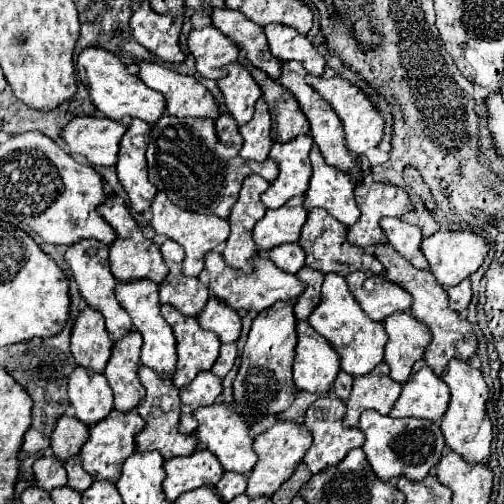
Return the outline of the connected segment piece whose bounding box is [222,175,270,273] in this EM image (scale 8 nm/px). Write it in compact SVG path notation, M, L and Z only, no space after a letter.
M250 175L248 179L244 179L240 197L228 219L232 233L226 241L226 249L224 249L222 257L230 267L242 269L246 273L254 271L252 259L254 259L258 247L252 239L252 229L254 229L256 221L260 221L260 217L266 213L266 207L260 201L260 195L268 187L270 187L270 183L266 179L262 179L260 175Z

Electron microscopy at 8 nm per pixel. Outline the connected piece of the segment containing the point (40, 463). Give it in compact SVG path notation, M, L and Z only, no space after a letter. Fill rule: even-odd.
M40 457L34 463L34 475L36 475L36 485L44 491L54 491L58 487L66 485L66 471L64 463L56 457Z

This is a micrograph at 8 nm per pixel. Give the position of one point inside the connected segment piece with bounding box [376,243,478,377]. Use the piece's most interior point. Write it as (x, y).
(452, 337)

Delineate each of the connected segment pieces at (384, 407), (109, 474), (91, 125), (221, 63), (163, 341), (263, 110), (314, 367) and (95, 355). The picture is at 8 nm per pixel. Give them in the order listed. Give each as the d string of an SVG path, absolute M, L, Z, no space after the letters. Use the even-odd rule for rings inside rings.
M380 363L370 375L356 377L352 395L346 403L348 411L344 417L344 427L358 427L360 415L366 409L374 409L380 415L388 415L400 397L402 385L390 379L390 369L386 363Z
M112 411L108 415L108 419L104 419L104 423L90 427L90 437L84 443L82 451L80 451L80 459L84 469L96 479L96 481L110 481L116 483L120 479L122 473L122 463L136 451L136 435L144 429L144 419L140 419L140 415L136 411L128 411L128 413L120 413L120 411Z
M76 117L62 131L72 153L80 153L90 165L116 165L118 143L128 125L106 117Z
M216 27L192 29L188 35L188 47L196 57L196 69L202 77L220 79L226 73L226 65L238 59L240 49Z
M140 279L140 283L118 283L116 289L118 301L120 305L128 311L128 315L132 317L132 323L136 327L136 331L142 335L144 339L144 347L142 347L142 365L150 367L152 371L156 371L160 377L168 377L172 379L174 371L176 371L176 339L172 333L172 327L164 321L162 313L160 313L160 297L158 297L158 285L148 281L148 279Z
M260 99L256 103L256 113L252 121L240 127L240 133L244 137L244 147L240 151L240 157L252 161L264 161L274 143L270 137L270 129L272 129L272 119L268 113L268 105L264 99Z
M298 321L294 383L308 393L328 393L340 371L340 355L306 321Z
M86 307L72 329L72 357L78 367L102 373L110 355L114 341L104 327L104 319L92 307Z

